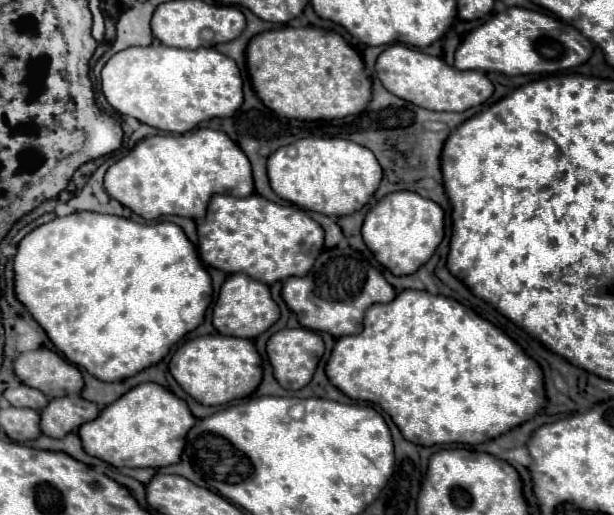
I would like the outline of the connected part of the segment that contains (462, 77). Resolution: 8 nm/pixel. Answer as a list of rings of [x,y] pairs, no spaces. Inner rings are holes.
[[[391,45],[375,63],[377,77],[393,95],[431,111],[467,111],[485,103],[493,95],[493,85],[481,71],[459,71],[443,59],[409,49],[407,45]]]

